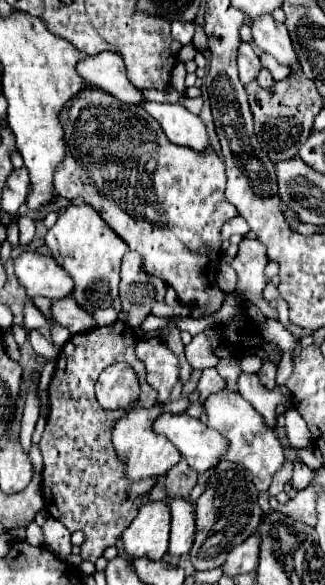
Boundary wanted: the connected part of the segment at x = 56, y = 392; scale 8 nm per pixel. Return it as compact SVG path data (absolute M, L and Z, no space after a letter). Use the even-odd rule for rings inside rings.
M121 321L109 327L97 327L91 333L73 335L59 353L53 379L49 383L49 415L39 449L43 455L43 499L47 513L61 521L69 531L83 531L85 543L81 545L81 559L95 563L103 551L121 537L123 529L135 519L141 505L149 499L153 479L143 483L125 481L123 465L117 459L111 433L113 425L125 417L129 409L105 411L95 399L95 381L99 373L123 361L131 365L139 377L141 397L137 405L153 407L157 403L157 391L145 381L145 367L135 355L137 337L133 329Z

